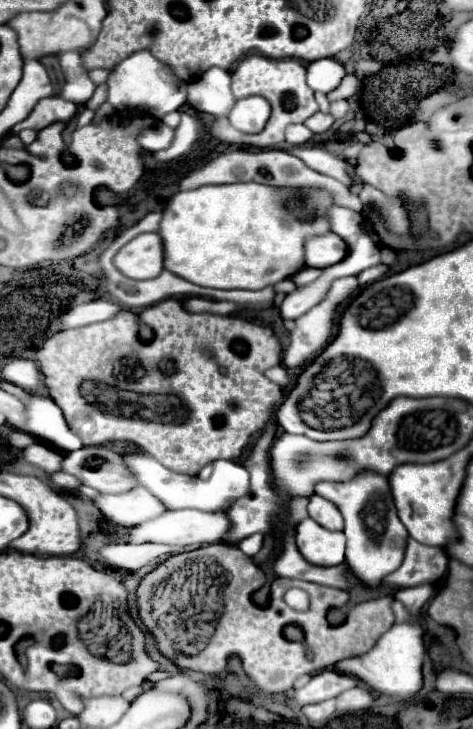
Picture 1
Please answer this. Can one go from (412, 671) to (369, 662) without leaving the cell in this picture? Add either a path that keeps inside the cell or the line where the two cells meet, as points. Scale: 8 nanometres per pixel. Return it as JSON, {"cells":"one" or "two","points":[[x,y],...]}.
{"cells":"one","points":[[390,673]]}

